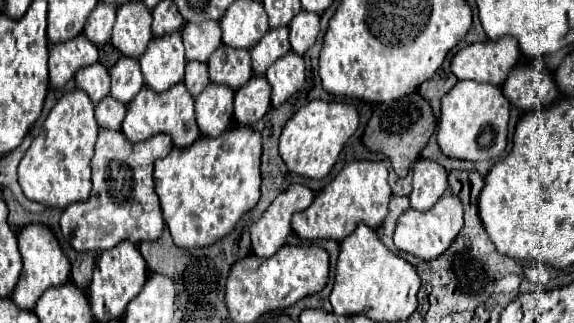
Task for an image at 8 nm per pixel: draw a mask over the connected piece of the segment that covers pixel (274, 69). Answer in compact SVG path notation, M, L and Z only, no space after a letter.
M290 52L266 70L266 78L272 86L272 108L282 106L294 92L298 92L306 80L304 60Z

